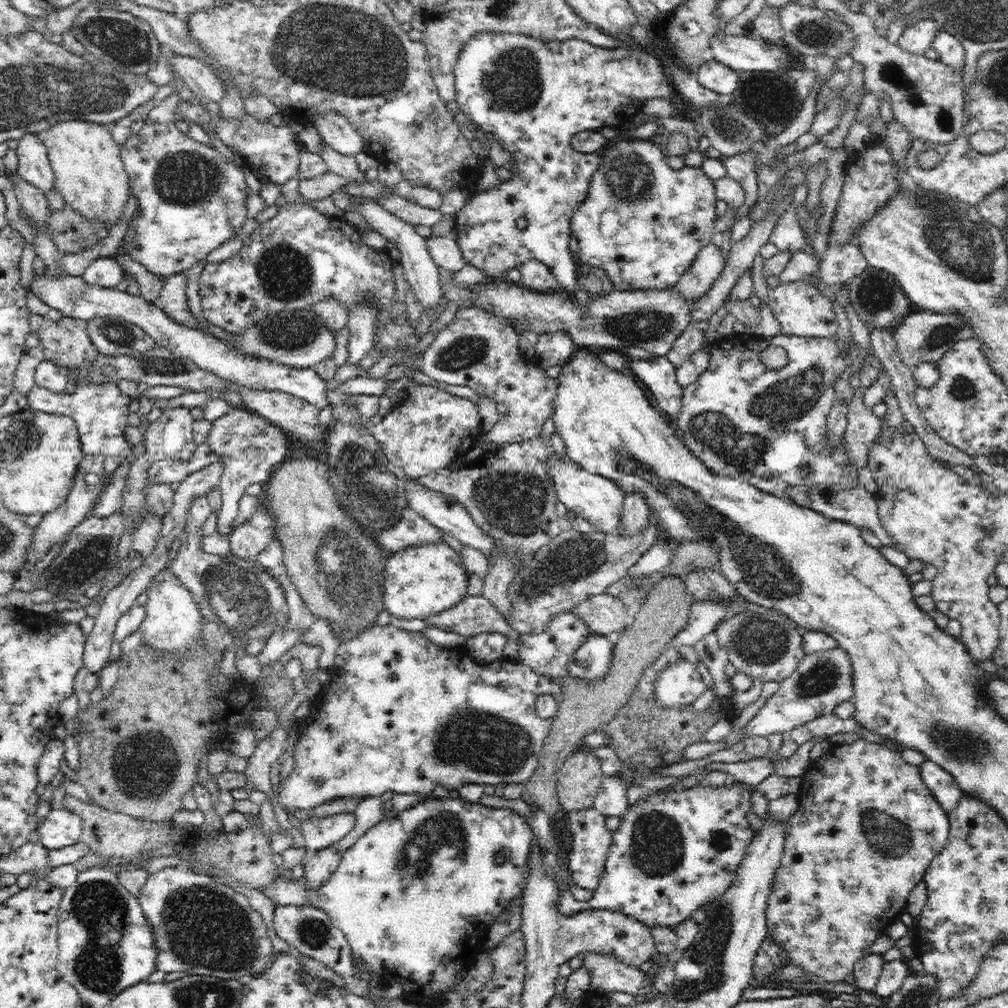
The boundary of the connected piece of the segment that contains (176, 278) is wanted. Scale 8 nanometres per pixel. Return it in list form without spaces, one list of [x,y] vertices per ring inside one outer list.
[[[176,273],[163,278],[160,295],[154,304],[166,313],[170,321],[204,332],[200,321],[190,308],[187,276],[184,273]]]

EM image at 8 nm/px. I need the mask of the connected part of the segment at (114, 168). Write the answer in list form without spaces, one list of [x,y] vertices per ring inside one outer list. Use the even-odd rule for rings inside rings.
[[[66,120],[58,122],[42,132],[47,146],[49,163],[54,177],[53,184],[62,194],[66,203],[78,209],[86,217],[96,217],[102,221],[117,221],[128,200],[128,177],[120,157],[120,145],[111,134],[111,127],[86,120]]]

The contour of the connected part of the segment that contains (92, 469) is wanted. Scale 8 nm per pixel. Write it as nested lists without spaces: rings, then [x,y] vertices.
[[[85,453],[80,461],[74,482],[66,500],[62,502],[56,510],[47,512],[41,523],[37,526],[36,531],[36,550],[30,554],[30,562],[28,566],[41,562],[42,558],[46,555],[46,552],[56,544],[59,539],[66,538],[67,535],[76,528],[83,519],[88,517],[88,510],[98,494],[98,490],[102,488],[102,482],[104,482],[104,469],[103,464],[105,462],[105,456],[92,455],[91,453]]]

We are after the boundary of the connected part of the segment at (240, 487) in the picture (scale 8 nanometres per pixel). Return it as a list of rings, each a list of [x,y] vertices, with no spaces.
[[[232,407],[212,422],[206,444],[222,463],[223,473],[218,483],[222,489],[223,505],[219,511],[217,531],[229,534],[231,524],[239,513],[239,504],[244,490],[251,484],[267,482],[273,469],[285,459],[288,452],[286,437],[280,426],[272,424],[268,419],[246,408]]]

